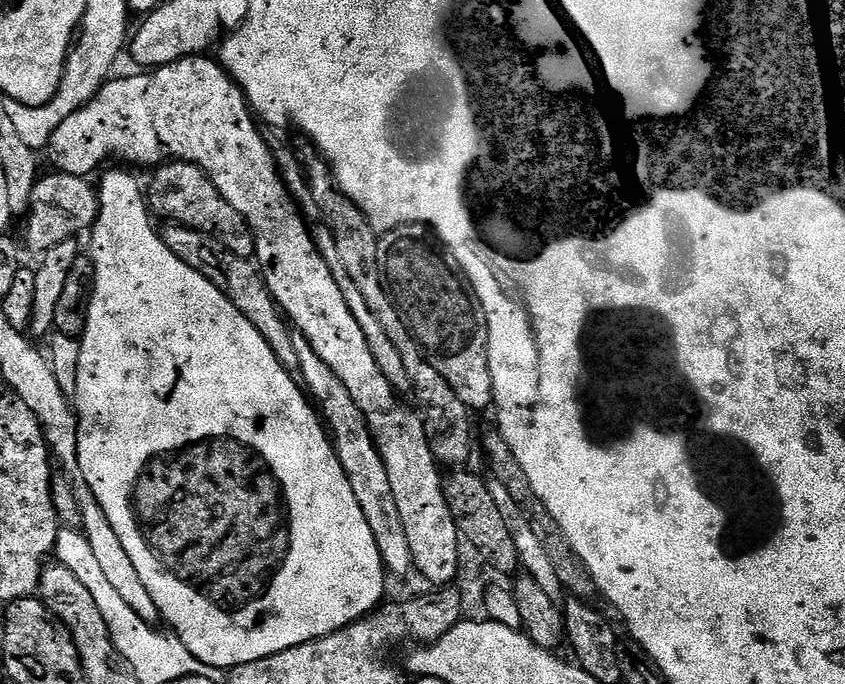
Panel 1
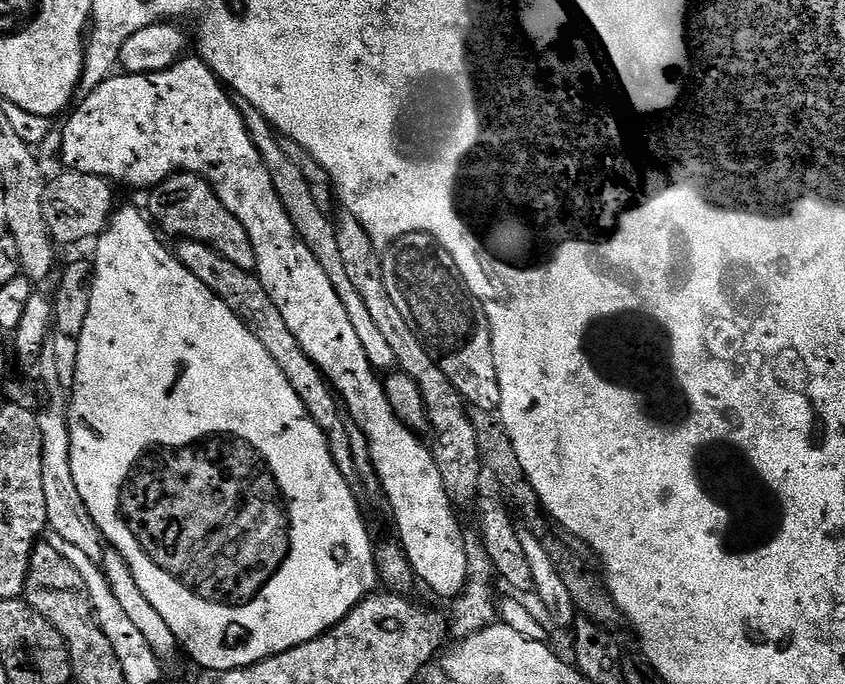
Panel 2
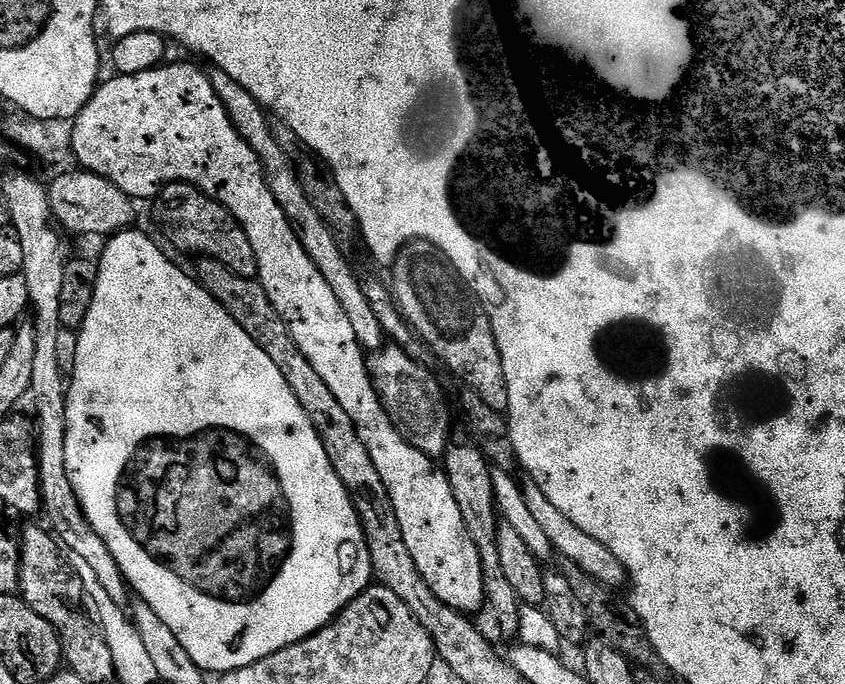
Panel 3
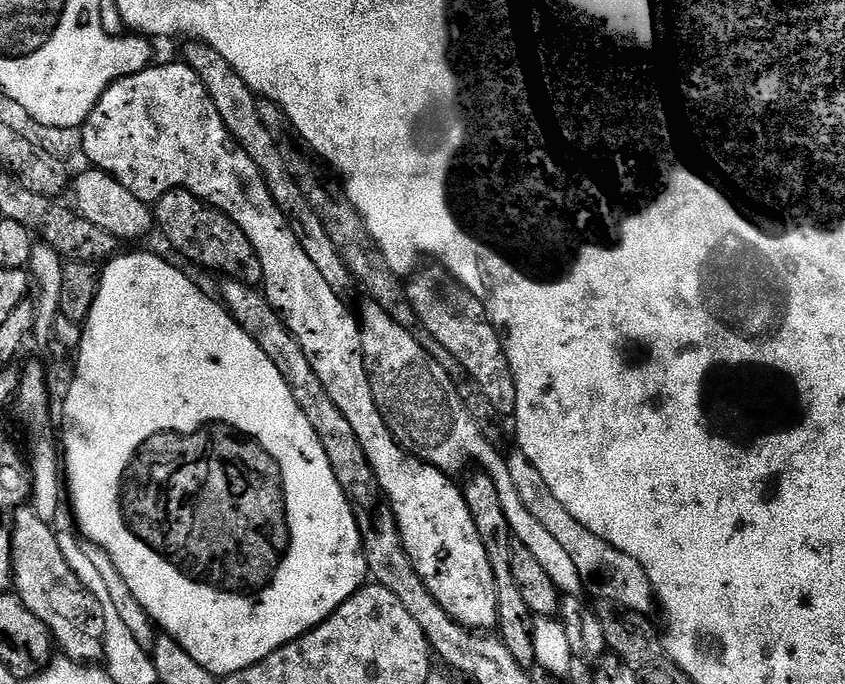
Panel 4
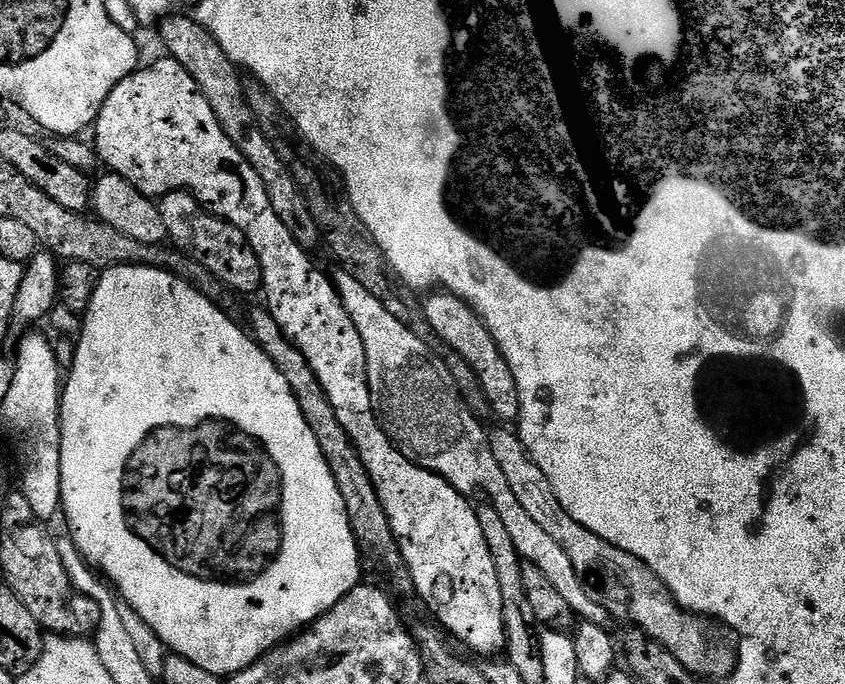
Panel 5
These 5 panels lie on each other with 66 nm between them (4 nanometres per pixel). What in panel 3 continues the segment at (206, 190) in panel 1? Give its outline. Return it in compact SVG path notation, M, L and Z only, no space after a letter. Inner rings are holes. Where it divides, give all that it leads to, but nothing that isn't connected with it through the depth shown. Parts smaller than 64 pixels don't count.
M168 184L155 197L152 206L152 216L161 234L178 251L193 252L196 258L222 262L222 266L234 270L234 274L239 276L259 277L258 254L254 254L246 230L236 221L234 214L226 210L226 206L207 196L201 188L192 184Z

